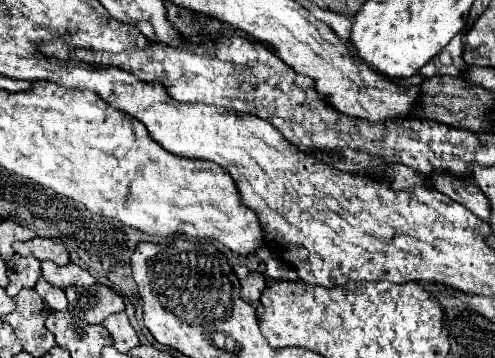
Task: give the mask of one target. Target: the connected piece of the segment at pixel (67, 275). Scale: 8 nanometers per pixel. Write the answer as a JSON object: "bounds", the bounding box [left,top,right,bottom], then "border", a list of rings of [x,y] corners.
{"bounds":[41,262,97,290],"border":[[[41,262],[43,278],[53,286],[65,290],[67,286],[93,286],[97,280],[83,268],[69,262],[67,266],[57,266],[55,262]]]}

